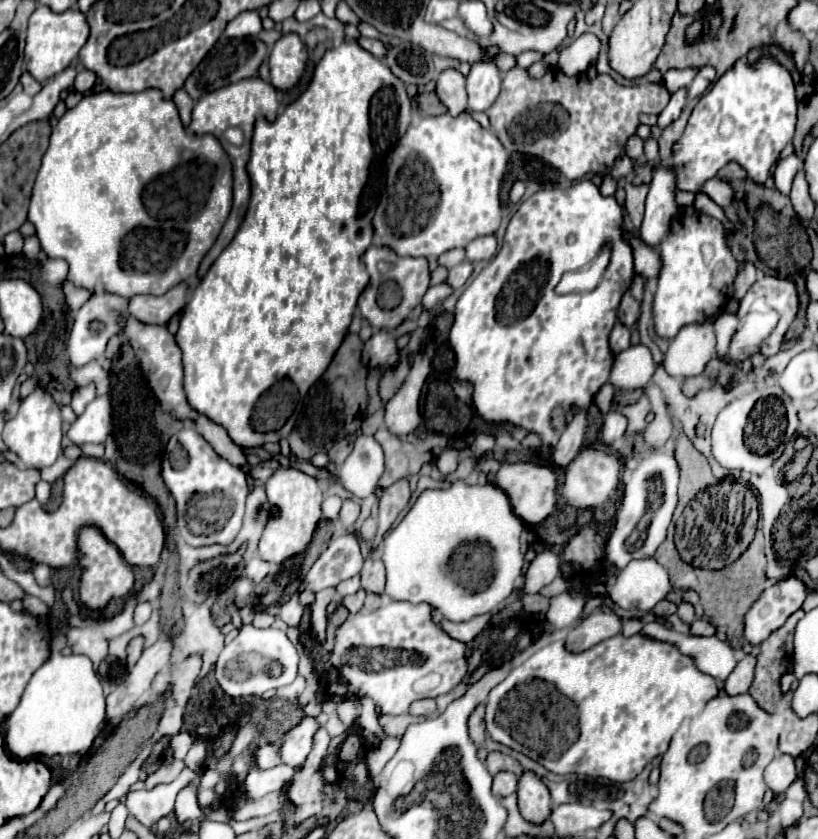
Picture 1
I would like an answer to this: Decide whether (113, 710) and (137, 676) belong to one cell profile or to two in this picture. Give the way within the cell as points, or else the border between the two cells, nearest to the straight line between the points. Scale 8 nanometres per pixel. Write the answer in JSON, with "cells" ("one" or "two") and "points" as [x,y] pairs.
{"cells":"one","points":[[134,697]]}

